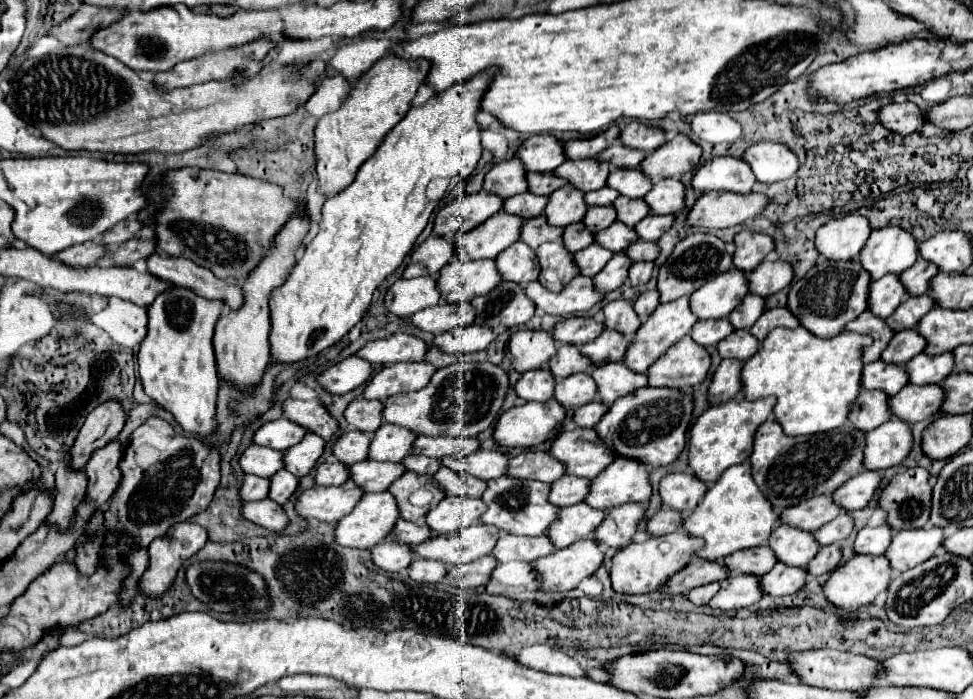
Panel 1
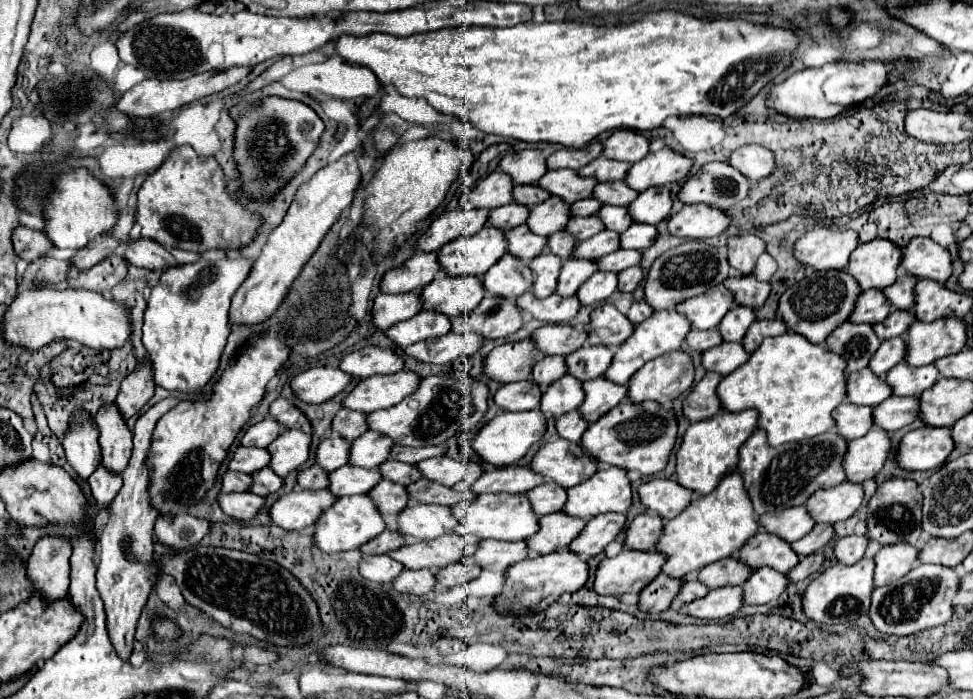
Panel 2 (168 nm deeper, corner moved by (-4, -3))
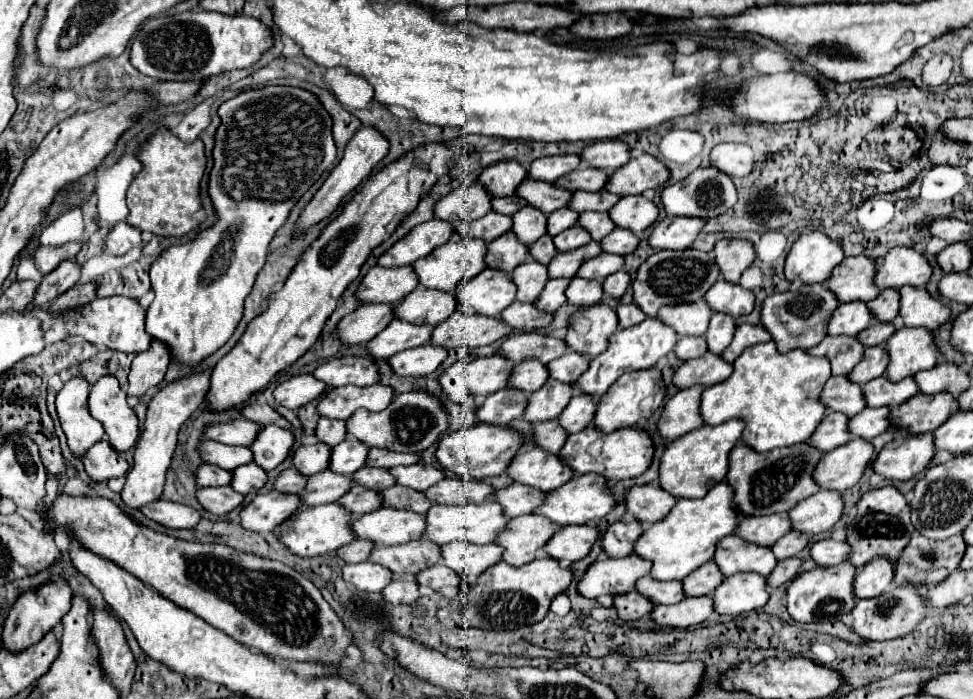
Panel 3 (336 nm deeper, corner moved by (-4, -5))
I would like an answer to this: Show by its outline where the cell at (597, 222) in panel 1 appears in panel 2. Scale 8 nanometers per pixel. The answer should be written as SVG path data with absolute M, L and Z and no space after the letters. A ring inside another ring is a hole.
M590 215L590 217L572 217L566 231L570 231L578 241L590 239L592 235L600 233L604 229L604 223L600 221L598 215Z

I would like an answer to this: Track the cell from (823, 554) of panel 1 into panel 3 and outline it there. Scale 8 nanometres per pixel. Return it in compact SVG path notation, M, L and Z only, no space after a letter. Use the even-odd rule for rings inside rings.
M790 557L790 559L784 559L784 561L778 561L776 569L772 571L772 575L768 575L766 583L770 589L776 589L784 583L788 583L796 573L798 573L798 567L800 567L800 559L798 557Z

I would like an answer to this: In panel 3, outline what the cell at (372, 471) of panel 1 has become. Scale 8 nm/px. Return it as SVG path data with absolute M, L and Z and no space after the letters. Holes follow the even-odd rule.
M322 471L312 477L308 477L308 483L304 491L298 493L302 505L312 507L312 505L322 505L322 503L334 503L344 495L352 485L352 479L346 475L336 475L332 471Z

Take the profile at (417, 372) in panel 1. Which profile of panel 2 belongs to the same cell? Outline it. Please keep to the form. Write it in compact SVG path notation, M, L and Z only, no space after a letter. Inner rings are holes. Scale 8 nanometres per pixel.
M406 369L392 375L372 375L354 387L354 391L344 399L344 407L364 413L388 409L412 395L420 381L422 377L418 373Z

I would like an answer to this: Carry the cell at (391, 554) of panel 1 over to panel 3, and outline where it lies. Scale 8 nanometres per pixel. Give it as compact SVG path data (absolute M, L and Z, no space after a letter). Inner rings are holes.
M368 561L356 565L344 565L342 577L346 583L368 593L380 593L392 581L392 573L386 567Z

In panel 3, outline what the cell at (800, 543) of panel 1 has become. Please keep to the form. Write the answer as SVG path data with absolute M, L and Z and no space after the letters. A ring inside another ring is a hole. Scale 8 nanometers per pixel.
M728 535L716 543L714 563L720 567L722 575L734 573L758 573L768 577L770 571L776 567L776 557L768 547L758 547L746 543L736 535Z

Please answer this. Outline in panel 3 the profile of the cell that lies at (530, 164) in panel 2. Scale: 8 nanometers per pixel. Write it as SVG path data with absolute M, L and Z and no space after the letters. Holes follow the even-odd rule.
M500 161L490 167L486 167L478 183L484 185L486 191L490 191L490 197L502 197L502 195L512 195L520 181L526 179L526 169L518 165L516 161Z

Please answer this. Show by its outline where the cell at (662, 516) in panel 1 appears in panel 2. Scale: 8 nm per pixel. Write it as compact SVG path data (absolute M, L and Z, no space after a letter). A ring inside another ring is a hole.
M658 513L638 515L626 529L626 547L638 551L656 549L656 541L664 531L664 521Z

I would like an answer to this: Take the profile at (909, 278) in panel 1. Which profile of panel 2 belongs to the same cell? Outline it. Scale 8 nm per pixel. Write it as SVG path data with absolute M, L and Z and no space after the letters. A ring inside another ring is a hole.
M904 273L900 275L900 279L896 279L894 285L884 289L884 295L898 309L912 309L912 305L916 305L914 293L912 293L912 289L916 287L916 281L918 277L908 277L908 273Z

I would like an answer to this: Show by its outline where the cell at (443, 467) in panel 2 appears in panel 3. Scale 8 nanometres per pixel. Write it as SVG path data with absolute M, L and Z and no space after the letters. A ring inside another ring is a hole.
M416 463L416 465L408 465L408 467L392 467L388 471L394 475L396 485L410 487L416 491L426 491L428 487L432 487L434 483L444 479L444 473L440 469L436 469L432 465L424 465L424 463Z

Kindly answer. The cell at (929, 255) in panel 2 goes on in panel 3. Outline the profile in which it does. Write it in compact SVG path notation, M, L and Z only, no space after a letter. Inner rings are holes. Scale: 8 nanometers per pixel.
M912 247L890 249L876 265L878 289L900 289L904 285L924 287L930 279L932 267L928 259Z

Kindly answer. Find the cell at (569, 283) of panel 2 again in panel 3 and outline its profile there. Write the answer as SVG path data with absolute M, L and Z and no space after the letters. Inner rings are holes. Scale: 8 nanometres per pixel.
M550 279L544 287L544 293L540 293L540 299L534 303L538 311L554 313L560 305L566 303L564 291L568 287L568 279Z

